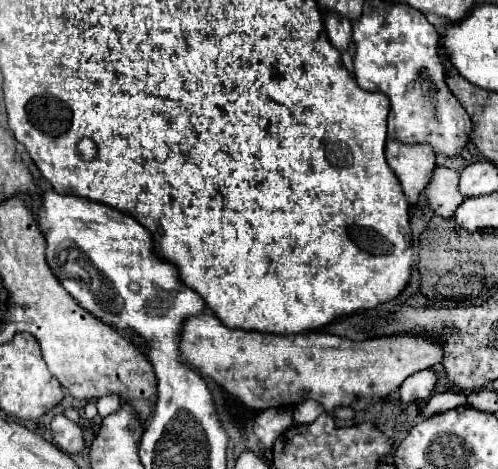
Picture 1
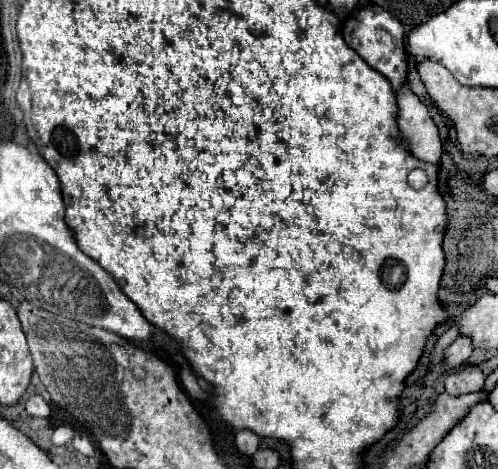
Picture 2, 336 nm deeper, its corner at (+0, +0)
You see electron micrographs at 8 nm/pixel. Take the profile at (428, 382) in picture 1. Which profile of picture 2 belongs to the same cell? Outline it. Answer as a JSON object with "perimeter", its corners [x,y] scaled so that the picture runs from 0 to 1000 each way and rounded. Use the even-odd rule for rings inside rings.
{"perimeter":[[[922,716],[902,742],[898,742],[898,751],[894,751],[894,776],[902,780],[902,785],[922,785],[942,759],[946,759],[946,751],[950,751],[950,742],[946,742],[946,725],[942,721],[934,721],[934,716]]]}

